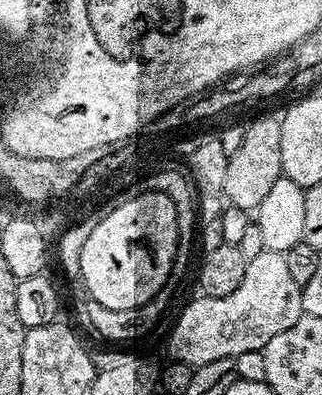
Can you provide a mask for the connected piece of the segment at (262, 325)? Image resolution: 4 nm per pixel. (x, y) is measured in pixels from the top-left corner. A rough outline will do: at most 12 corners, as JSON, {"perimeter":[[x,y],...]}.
{"perimeter":[[286,255],[195,297],[166,345],[195,367],[263,350],[304,315]]}

